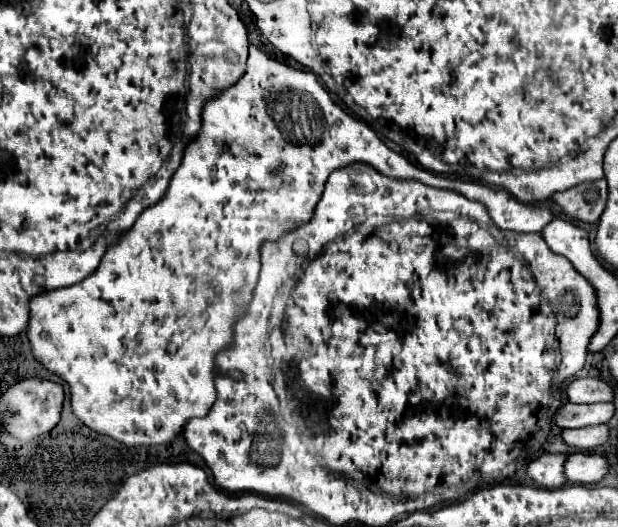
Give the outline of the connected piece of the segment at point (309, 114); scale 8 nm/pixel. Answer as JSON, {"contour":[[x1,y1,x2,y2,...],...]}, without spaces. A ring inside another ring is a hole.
{"contour":[[250,45,250,57,248,57,248,67,246,73,228,89,224,89,222,93,214,95,214,99,208,99,206,105,202,107,202,127,198,131,198,135,186,145,184,149,184,157,180,167,176,169,176,173,170,179,168,191,166,195,144,209,144,213,140,213,140,217,134,223,134,231,128,229,124,233,120,233,118,243,110,245,98,265,98,269,92,273,92,277,86,277,84,281,58,289,58,291,48,291,48,293,58,293,58,295,34,295,30,299,30,321,28,321,28,329,26,329,26,337,28,343,32,347,32,355,34,359,46,367,52,375,58,375,70,389,70,405,74,415,92,431,100,433,100,435,108,435,128,447,140,447,140,445,162,445,168,443,172,439,176,439,184,425,194,419,194,417,204,417,212,403,216,401,216,387,214,387,214,377,216,377,216,369,214,369,214,359,218,355,218,351,222,351,226,345,232,345,233,342,233,326,235,324,234,305,242,304,247,300,247,306,252,298,252,291,258,281,258,273,260,273,260,247,266,241,278,241,282,239,284,233,298,229,300,225,306,225,306,221,312,219,314,209,322,197,324,191,324,183,330,177,332,171,342,169,346,165,352,163,366,163,372,169,378,169,378,173,390,177,390,179,404,179,404,181,420,181,424,185,430,187,438,187,438,189,448,189,448,191,456,191,462,193,466,199,478,201,482,205,486,205,494,225,498,229,508,229,508,231,516,231,516,233,540,233,550,221,552,221,552,211,544,205,528,205,528,203,520,203,516,197,512,197,508,191,502,189,490,189,488,185,482,185,478,181,462,181,462,179,450,179,450,177,442,177,436,173,430,173,422,167,412,165,406,157,394,153,392,149,388,149,380,137,360,119,354,119,352,115,348,115,346,111,342,111,342,107,338,107,336,103,332,103,328,91,316,81,316,75,312,71,302,71,302,69,294,69,288,67,276,59,270,59,264,51,260,51,258,47],[212,299,220,299,220,305,210,307]]}

